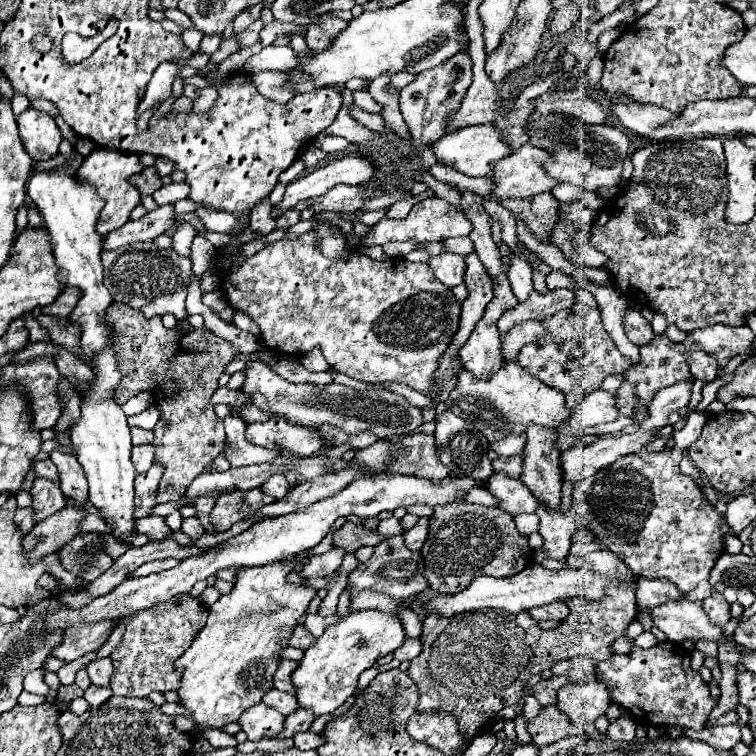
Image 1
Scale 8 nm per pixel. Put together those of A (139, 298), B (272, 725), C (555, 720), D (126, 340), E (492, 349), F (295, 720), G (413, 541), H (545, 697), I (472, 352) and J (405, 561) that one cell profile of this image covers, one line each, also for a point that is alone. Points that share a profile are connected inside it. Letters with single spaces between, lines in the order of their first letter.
A
B
C
D
E I
F
G
H
J

